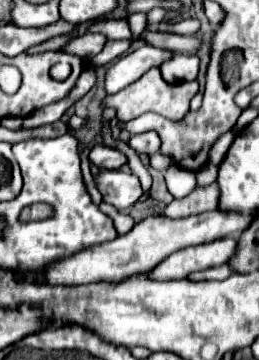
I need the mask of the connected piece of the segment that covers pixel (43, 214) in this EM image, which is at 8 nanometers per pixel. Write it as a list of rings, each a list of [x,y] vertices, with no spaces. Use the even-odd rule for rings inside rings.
[[[32,204],[32,206],[22,210],[20,220],[24,220],[24,222],[28,222],[28,220],[44,220],[50,214],[52,214],[52,208],[48,204]]]

